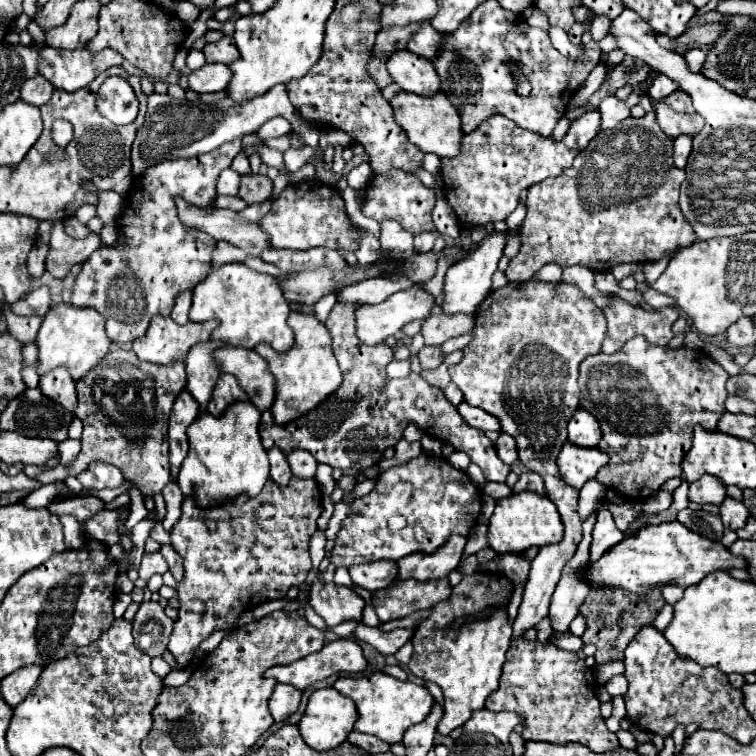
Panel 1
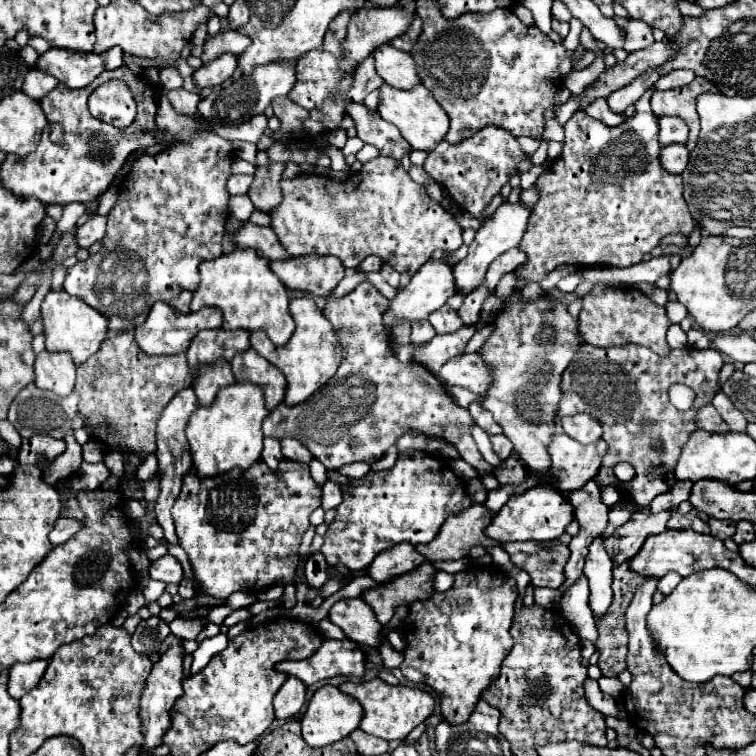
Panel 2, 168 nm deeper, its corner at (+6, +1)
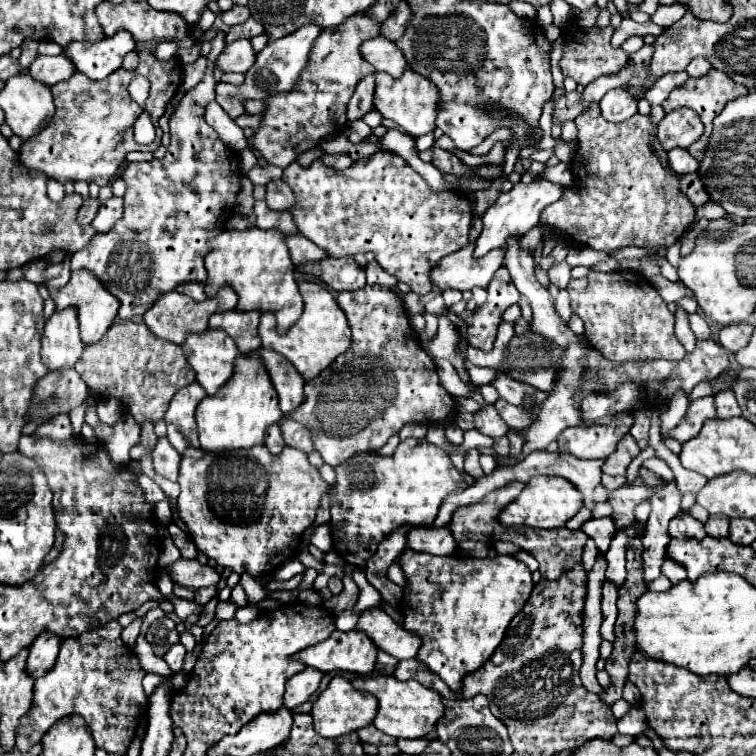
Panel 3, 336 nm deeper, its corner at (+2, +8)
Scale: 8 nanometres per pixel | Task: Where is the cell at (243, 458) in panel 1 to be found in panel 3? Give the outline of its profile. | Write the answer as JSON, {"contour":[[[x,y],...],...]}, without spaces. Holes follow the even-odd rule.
{"contour":[[[240,354],[232,378],[214,394],[206,396],[196,408],[200,448],[204,452],[246,450],[264,444],[266,428],[282,418],[276,390],[256,354]]]}

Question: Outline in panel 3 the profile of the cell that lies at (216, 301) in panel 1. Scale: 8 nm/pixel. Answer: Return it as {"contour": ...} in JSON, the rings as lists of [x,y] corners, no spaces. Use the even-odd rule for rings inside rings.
{"contour":[[[224,230],[210,244],[210,254],[206,256],[208,280],[204,284],[204,292],[212,298],[220,288],[232,286],[238,294],[240,312],[272,312],[278,320],[278,332],[284,334],[302,314],[302,296],[298,292],[298,284],[294,280],[294,264],[290,262],[290,254],[286,244],[282,242],[282,232],[278,230]]]}

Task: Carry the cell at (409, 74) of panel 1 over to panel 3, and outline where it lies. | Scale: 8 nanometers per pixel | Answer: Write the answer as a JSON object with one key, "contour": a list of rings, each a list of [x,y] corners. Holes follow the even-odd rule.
{"contour":[[[384,36],[366,40],[360,46],[360,52],[378,72],[386,72],[394,78],[400,78],[404,74],[404,70],[408,68],[408,62],[406,62],[402,50]]]}

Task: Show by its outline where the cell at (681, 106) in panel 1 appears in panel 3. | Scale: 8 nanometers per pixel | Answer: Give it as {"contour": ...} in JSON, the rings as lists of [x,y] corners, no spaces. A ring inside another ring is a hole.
{"contour":[[[710,70],[708,74],[704,74],[704,76],[700,76],[700,78],[688,78],[682,86],[674,88],[674,90],[670,92],[670,96],[664,100],[662,108],[664,108],[664,112],[670,112],[670,110],[676,110],[676,108],[680,108],[680,106],[686,106],[686,108],[692,108],[692,110],[700,116],[700,120],[702,120],[702,124],[704,124],[704,134],[700,136],[700,140],[696,140],[696,142],[688,148],[688,152],[690,152],[696,160],[702,160],[704,146],[706,146],[706,138],[710,136],[714,116],[722,110],[722,106],[728,102],[728,98],[738,98],[738,96],[742,96],[742,94],[746,94],[746,92],[748,92],[746,86],[740,86],[740,84],[732,82],[732,80],[730,80],[726,74],[722,74],[720,70]]]}

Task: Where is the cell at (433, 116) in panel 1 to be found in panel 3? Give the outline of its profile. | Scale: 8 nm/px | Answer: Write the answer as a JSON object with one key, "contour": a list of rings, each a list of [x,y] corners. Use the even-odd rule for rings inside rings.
{"contour":[[[406,70],[402,78],[392,78],[386,72],[376,74],[376,94],[374,94],[374,108],[380,110],[384,118],[390,118],[396,122],[404,132],[418,138],[422,134],[434,132],[436,128],[436,114],[440,106],[440,94],[432,86],[428,78],[422,74],[414,74],[414,70]]]}

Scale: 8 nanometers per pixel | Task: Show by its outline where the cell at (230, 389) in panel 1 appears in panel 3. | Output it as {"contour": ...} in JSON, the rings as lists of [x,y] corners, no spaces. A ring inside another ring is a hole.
{"contour":[[[214,330],[190,334],[190,338],[182,344],[182,350],[196,372],[196,382],[210,396],[232,376],[234,362],[240,356],[230,336]]]}

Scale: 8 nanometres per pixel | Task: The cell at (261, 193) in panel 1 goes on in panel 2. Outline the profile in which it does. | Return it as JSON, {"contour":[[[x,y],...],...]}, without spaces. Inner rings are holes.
{"contour":[[[268,163],[266,167],[256,167],[254,183],[248,191],[248,197],[252,199],[254,207],[260,211],[270,211],[280,205],[282,201],[282,189],[280,179],[284,171],[284,163]]]}

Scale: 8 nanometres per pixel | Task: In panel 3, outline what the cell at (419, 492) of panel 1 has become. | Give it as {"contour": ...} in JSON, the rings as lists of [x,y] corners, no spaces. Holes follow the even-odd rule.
{"contour":[[[408,438],[404,442],[398,444],[396,452],[392,456],[378,456],[374,452],[370,454],[356,454],[354,458],[348,458],[344,464],[336,466],[336,490],[332,494],[332,518],[338,518],[334,522],[334,540],[336,540],[336,550],[344,556],[344,560],[350,564],[350,566],[356,566],[356,568],[362,568],[364,562],[376,552],[378,544],[388,538],[396,528],[402,528],[402,526],[412,526],[412,528],[418,528],[418,526],[432,526],[434,524],[434,518],[444,502],[446,496],[450,494],[458,494],[466,488],[466,482],[462,478],[462,472],[452,464],[450,456],[426,442],[426,440],[418,440],[418,438]]]}

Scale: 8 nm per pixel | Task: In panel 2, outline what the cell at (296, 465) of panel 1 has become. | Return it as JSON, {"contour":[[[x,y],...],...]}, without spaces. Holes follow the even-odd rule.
{"contour":[[[284,437],[280,443],[282,443],[282,455],[286,459],[300,461],[300,463],[310,463],[312,461],[312,453],[300,441],[294,441],[294,437]]]}

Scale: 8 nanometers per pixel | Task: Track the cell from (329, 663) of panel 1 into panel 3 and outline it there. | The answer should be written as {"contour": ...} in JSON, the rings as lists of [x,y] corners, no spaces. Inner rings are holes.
{"contour":[[[334,630],[326,642],[320,642],[310,650],[302,650],[294,654],[294,658],[320,672],[346,670],[354,674],[370,674],[376,664],[376,652],[378,648],[370,638],[366,638],[366,634],[358,630]]]}

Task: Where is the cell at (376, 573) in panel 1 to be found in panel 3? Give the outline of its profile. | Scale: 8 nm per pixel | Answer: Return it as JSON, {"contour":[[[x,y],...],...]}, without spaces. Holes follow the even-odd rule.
{"contour":[[[446,528],[410,530],[406,534],[406,546],[414,552],[424,552],[432,556],[450,556],[456,550],[454,538]]]}

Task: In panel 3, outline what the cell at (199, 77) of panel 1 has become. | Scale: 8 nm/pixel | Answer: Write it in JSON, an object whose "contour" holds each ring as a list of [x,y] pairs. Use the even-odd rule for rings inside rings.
{"contour":[[[234,40],[234,44],[226,44],[216,58],[216,68],[222,72],[248,72],[254,64],[254,54],[250,40]]]}

